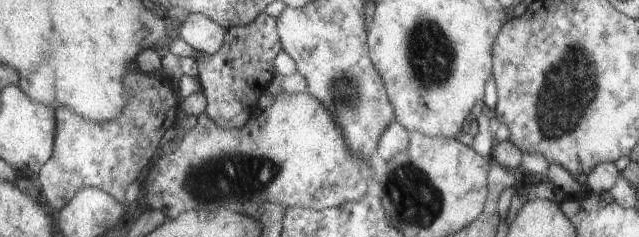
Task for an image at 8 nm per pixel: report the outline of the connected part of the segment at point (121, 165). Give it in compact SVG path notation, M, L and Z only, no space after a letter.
M135 72L127 76L127 94L131 100L131 104L127 104L127 112L123 112L119 120L99 126L99 130L105 130L103 134L97 132L95 124L89 124L67 108L59 108L55 112L57 126L53 156L39 170L45 202L55 210L61 210L81 188L105 191L122 205L127 204L127 188L140 178L143 166L147 166L153 158L163 134L176 130L179 96L175 82L165 72L151 76Z

